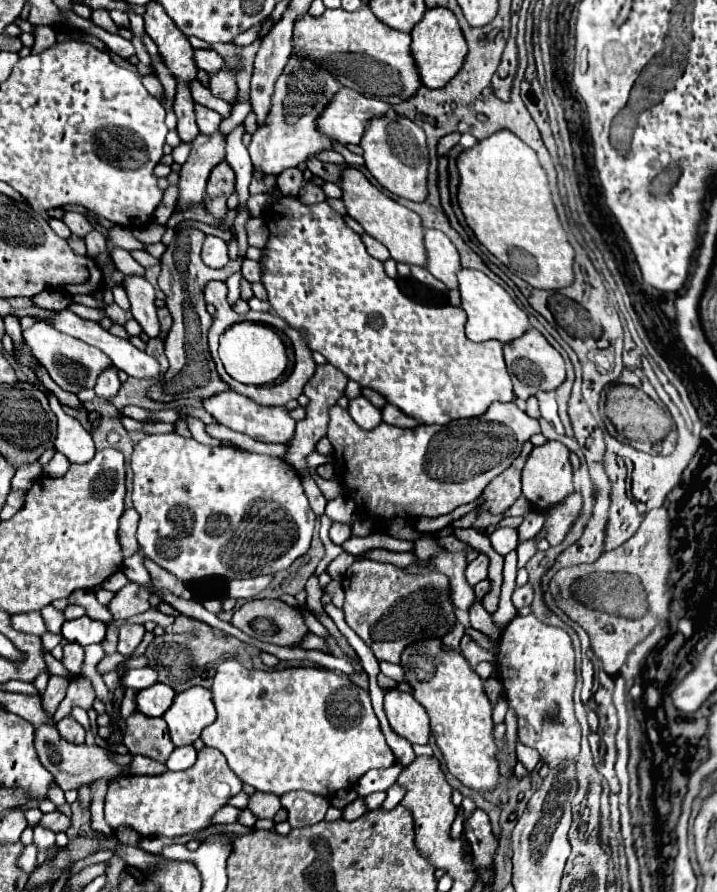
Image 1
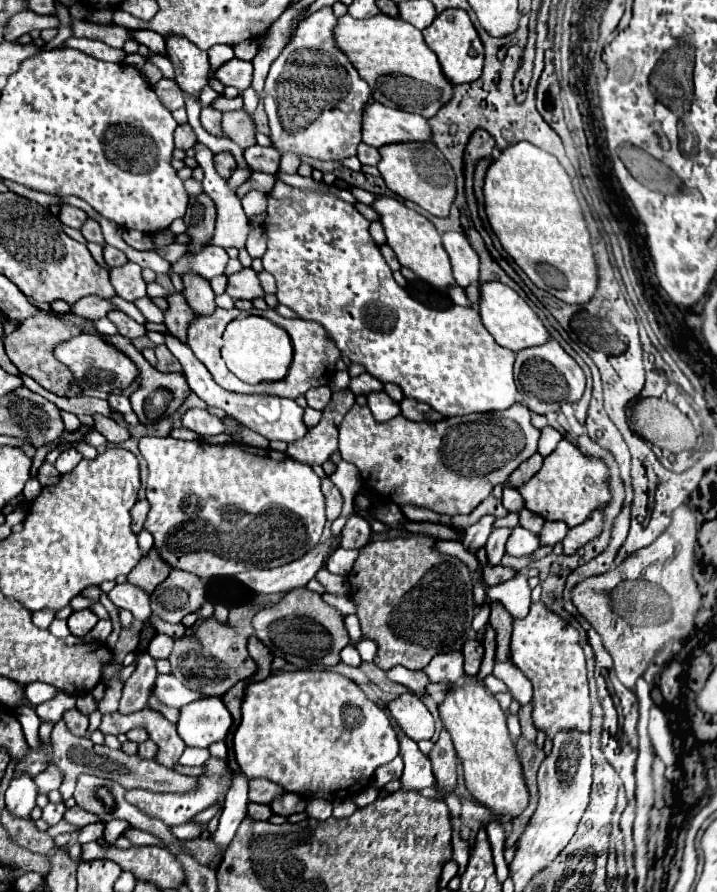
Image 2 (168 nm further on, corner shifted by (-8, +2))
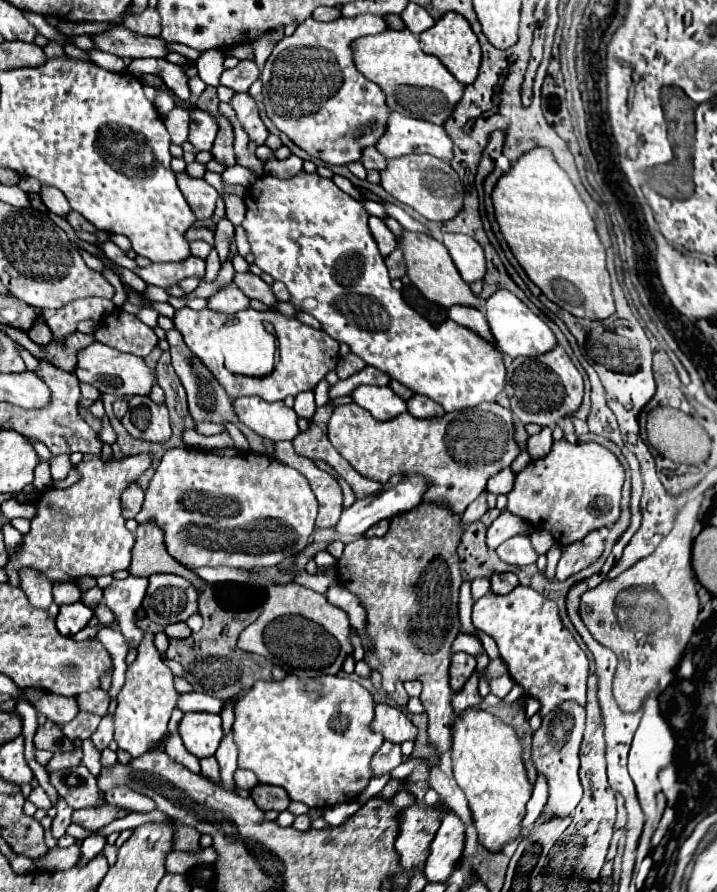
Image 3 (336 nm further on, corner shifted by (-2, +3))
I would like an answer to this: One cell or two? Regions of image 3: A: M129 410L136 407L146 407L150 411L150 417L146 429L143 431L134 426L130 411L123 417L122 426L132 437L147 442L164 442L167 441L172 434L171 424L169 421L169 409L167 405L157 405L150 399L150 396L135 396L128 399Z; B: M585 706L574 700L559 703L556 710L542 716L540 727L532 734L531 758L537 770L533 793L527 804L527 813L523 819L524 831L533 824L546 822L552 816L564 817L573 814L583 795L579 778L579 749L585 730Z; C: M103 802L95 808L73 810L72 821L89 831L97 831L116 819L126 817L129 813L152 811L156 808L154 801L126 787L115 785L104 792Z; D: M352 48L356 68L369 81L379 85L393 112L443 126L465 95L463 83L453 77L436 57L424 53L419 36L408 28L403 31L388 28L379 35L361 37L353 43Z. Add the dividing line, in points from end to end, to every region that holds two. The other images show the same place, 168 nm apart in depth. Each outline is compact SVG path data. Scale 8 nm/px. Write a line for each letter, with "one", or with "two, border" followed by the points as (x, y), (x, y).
A: one
B: two, border (537, 772), (544, 777), (548, 788), (547, 799), (542, 811), (538, 815), (538, 820)
C: two, border (103, 802), (115, 804), (132, 811)
D: one

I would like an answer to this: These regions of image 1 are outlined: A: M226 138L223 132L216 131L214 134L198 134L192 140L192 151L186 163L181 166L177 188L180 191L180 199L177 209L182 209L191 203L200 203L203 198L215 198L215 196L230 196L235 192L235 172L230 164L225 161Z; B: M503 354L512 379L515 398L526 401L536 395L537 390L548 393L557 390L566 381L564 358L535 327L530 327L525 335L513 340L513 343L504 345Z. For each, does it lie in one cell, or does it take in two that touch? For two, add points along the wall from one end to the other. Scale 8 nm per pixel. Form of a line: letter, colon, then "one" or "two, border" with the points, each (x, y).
A: two, border (224, 161), (222, 160), (209, 174), (205, 186), (205, 196)
B: one

